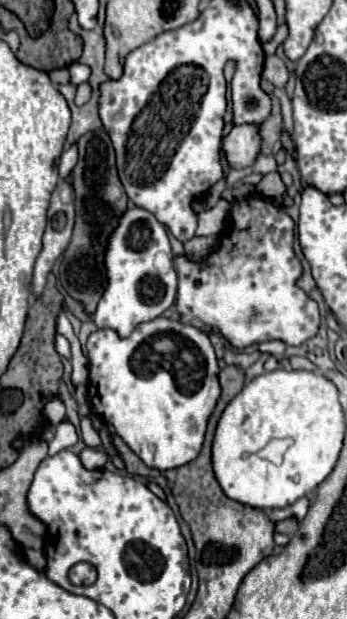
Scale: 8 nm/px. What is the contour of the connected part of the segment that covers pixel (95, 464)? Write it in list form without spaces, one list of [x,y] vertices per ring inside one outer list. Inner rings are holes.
[[[85,447],[80,452],[79,458],[87,469],[100,469],[103,468],[106,463],[107,454],[105,451]]]

